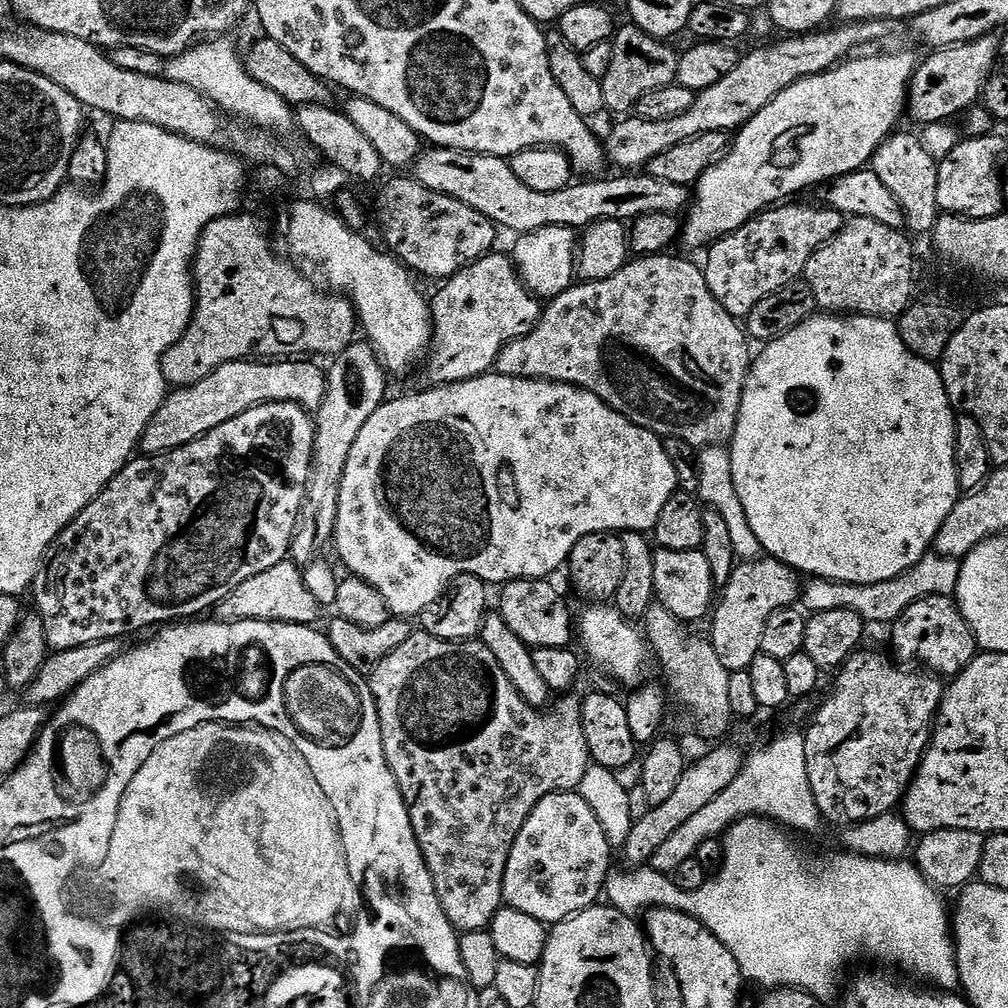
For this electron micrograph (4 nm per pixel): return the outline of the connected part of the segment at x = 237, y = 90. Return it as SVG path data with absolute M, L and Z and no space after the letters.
M208 38L181 52L179 56L171 57L166 64L167 79L189 84L207 100L211 100L221 112L237 121L247 122L251 127L275 130L277 133L286 131L290 126L292 128L293 105L250 76L244 68L241 53L236 53L235 42L228 39L232 38Z

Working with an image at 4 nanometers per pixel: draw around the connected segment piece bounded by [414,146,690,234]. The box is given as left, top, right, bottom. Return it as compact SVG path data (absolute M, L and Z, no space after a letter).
M432 146L421 151L414 165L414 179L426 186L426 190L446 194L458 202L466 202L466 206L478 210L478 214L490 218L493 224L504 224L512 234L542 230L546 226L566 226L573 230L583 230L599 220L631 222L642 214L680 214L689 207L688 188L656 180L647 174L616 175L620 176L613 180L584 178L579 181L581 184L573 182L562 190L543 192L530 190L530 186L518 179L511 163L502 156L483 156L477 152Z

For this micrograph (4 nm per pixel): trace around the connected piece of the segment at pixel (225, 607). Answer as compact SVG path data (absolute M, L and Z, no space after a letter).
M291 559L270 566L270 570L262 570L262 574L254 574L254 578L246 578L246 582L234 586L218 605L218 616L222 620L265 620L287 624L315 625L320 611L322 605L308 589L301 565L292 563Z

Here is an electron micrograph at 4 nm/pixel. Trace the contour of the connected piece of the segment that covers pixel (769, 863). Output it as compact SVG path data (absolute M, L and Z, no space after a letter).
M745 816L743 820L737 820L727 832L724 833L722 841L724 844L724 862L719 871L711 878L708 878L703 886L698 890L682 890L676 886L671 875L664 875L663 872L651 866L628 866L625 872L609 871L608 879L604 882L603 895L608 896L607 903L611 907L617 908L622 914L633 918L640 918L645 915L650 908L673 908L682 910L694 918L701 920L707 928L714 933L734 954L734 958L740 967L740 975L745 981L748 980L760 990L775 990L777 988L800 988L803 992L809 992L815 1000L827 1002L836 996L836 975L851 962L855 956L869 956L872 960L881 960L884 964L893 964L896 968L905 968L908 972L913 972L916 976L921 976L925 980L925 985L936 990L956 990L960 988L960 975L956 965L956 941L952 934L952 922L950 919L950 908L944 905L944 900L936 885L931 884L915 863L904 858L893 858L882 860L878 856L859 856L857 852L839 850L833 856L828 856L825 860L811 860L808 856L796 852L796 844L791 840L793 837L781 825L759 816Z

